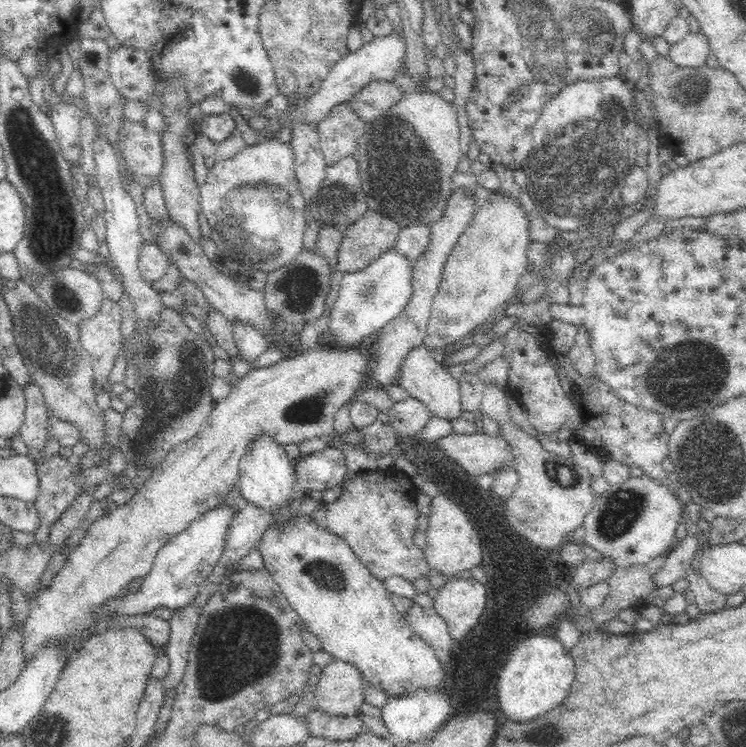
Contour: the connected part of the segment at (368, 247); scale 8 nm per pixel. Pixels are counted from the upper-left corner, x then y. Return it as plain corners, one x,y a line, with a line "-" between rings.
372,208
362,218
352,222
344,232
338,246
336,270
343,275
366,268
382,252
395,246
401,226
382,218

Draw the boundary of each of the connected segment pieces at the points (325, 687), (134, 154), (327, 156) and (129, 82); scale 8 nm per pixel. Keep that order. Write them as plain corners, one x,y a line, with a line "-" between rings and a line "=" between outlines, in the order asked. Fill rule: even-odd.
331,660
323,666
314,691
314,705
330,716
358,715
365,681
353,664
=
125,120
120,136
121,157
131,170
133,179
144,189
150,188
163,167
161,136
148,130
143,122
=
338,103
317,124
320,146
327,166
348,156
355,156
356,149
366,130
364,122
346,103
=
119,47
108,52
108,73
128,101
146,102
154,94
154,69
148,51

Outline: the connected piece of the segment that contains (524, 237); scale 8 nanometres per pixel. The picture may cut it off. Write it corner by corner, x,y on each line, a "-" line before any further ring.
498,190
492,196
493,198
481,203
474,210
472,222
464,228
462,236
458,238
458,242
454,244
452,252
446,258
438,292
430,308
431,316
423,341
423,345
430,350
446,349
469,333
474,333
479,326
484,325
496,308
513,298
517,282
527,272
526,248
531,242
527,213
522,209
518,200
503,196

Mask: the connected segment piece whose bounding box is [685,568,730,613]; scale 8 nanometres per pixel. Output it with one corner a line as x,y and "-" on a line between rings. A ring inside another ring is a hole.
690,568
685,572
685,578
689,582
689,589
700,612
717,613
720,609
730,607
726,605
726,596
714,590
699,571

